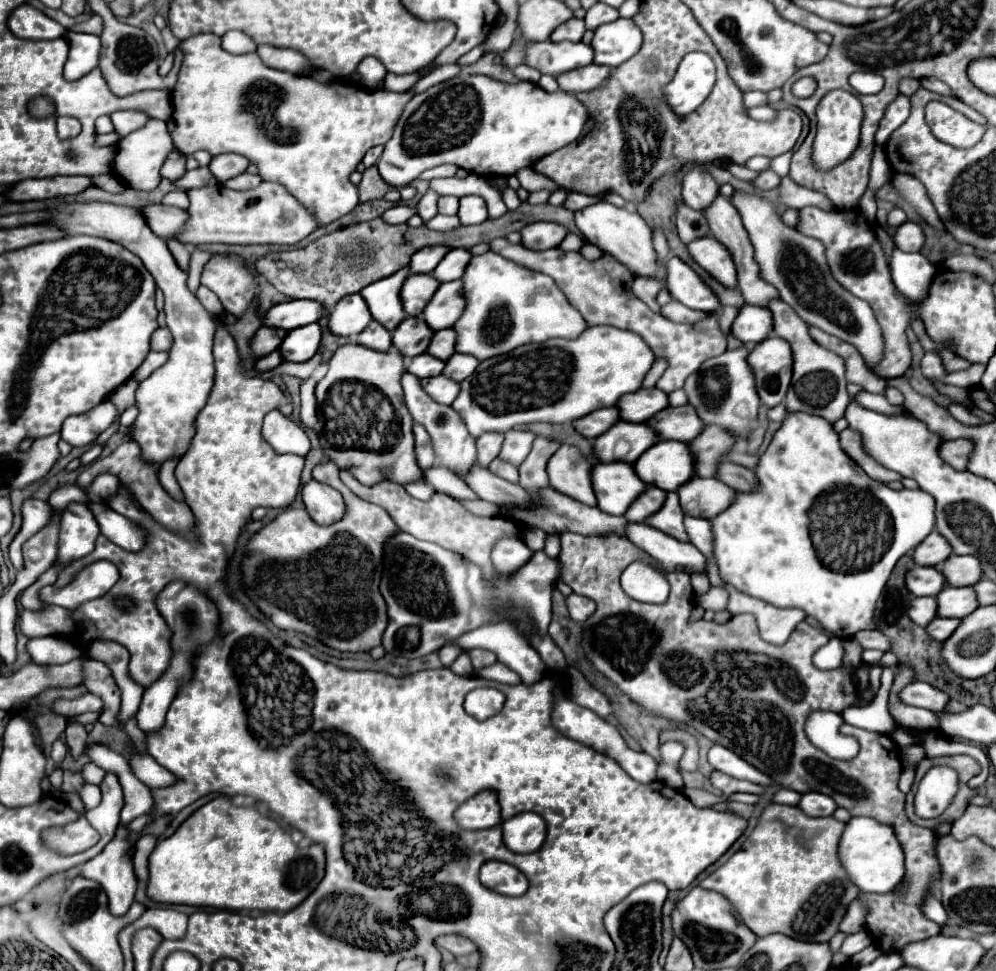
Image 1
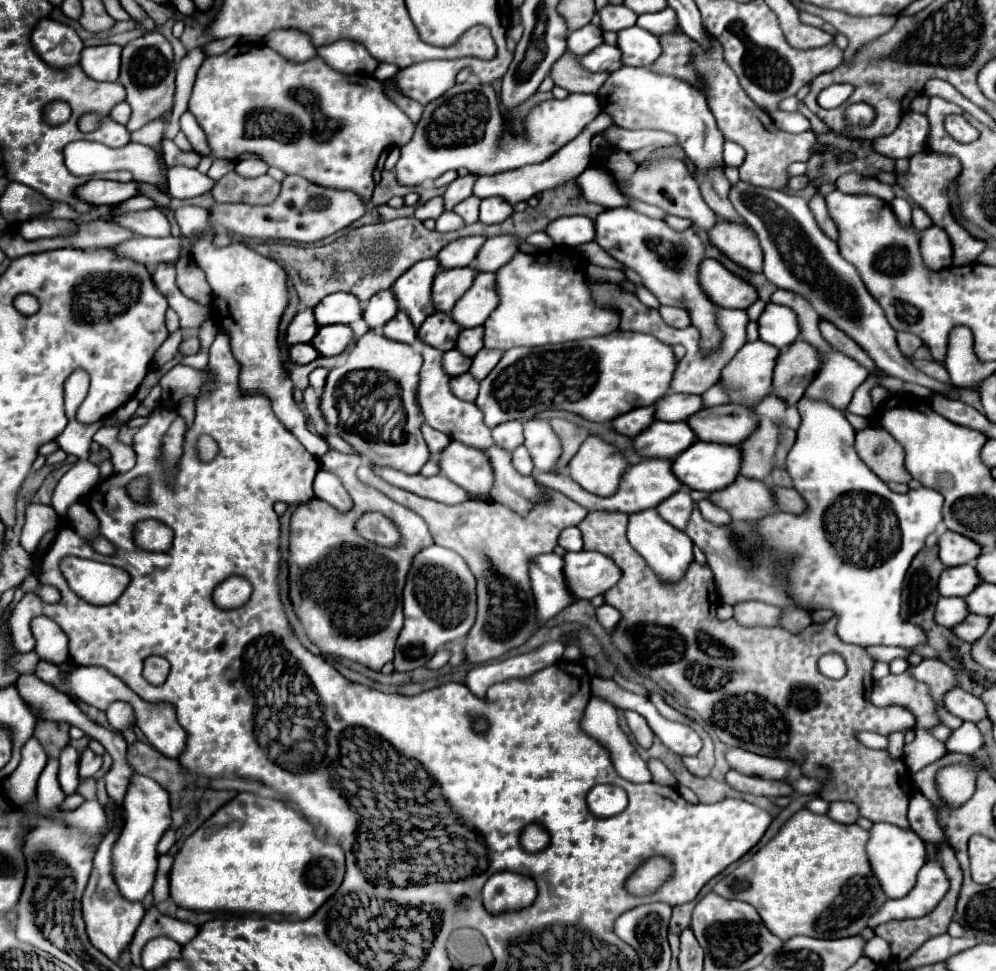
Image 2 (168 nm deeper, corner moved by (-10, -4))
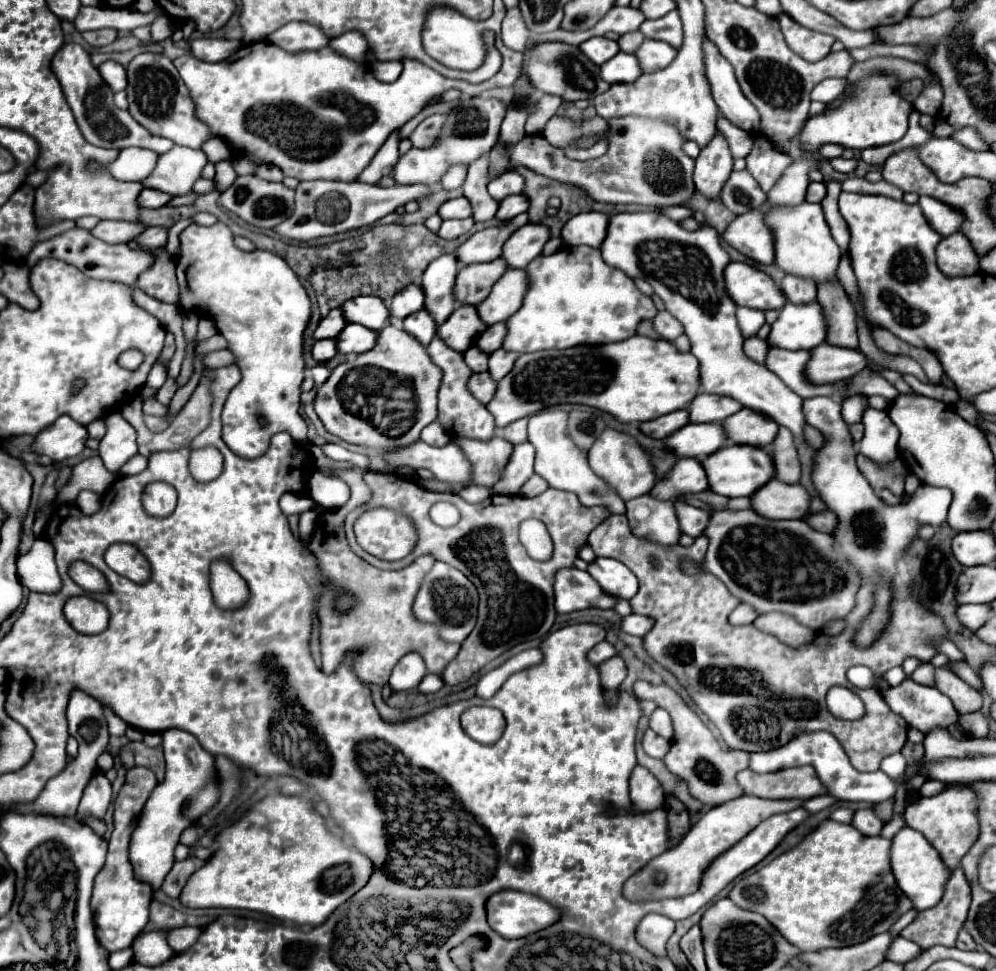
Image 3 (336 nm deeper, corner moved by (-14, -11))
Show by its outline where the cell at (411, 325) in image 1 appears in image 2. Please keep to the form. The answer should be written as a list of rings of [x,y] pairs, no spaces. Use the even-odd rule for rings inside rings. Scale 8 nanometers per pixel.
[[[436,311],[418,329],[418,339],[430,343],[432,347],[438,347],[440,351],[450,351],[456,347],[456,339],[460,331],[462,327],[452,319],[450,313]]]

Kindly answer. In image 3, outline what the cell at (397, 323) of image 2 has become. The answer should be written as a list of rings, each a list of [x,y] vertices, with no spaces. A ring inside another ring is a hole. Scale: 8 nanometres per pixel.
[[[420,310],[416,314],[410,314],[404,322],[402,322],[402,328],[408,332],[408,334],[414,334],[414,338],[418,338],[418,342],[422,342],[424,346],[436,336],[436,324],[434,320],[430,318],[430,314],[426,310]]]

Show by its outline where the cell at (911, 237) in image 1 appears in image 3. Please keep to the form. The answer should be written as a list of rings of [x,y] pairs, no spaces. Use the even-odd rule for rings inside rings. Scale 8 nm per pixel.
[[[954,232],[938,242],[936,264],[946,276],[972,276],[980,272],[978,256],[960,232]]]

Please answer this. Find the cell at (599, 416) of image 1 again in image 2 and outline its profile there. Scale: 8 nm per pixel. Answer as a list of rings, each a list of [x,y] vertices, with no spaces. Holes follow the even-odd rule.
[[[650,405],[650,407],[642,407],[642,409],[634,409],[626,415],[620,415],[618,419],[612,421],[614,429],[622,435],[628,435],[628,437],[636,437],[640,435],[646,427],[650,427],[654,423],[654,411],[656,407]]]

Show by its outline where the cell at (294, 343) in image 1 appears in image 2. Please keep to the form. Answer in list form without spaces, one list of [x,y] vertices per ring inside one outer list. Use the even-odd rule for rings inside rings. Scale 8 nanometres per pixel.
[[[338,323],[338,325],[320,327],[318,335],[312,341],[314,341],[314,347],[318,347],[322,357],[330,357],[330,355],[342,353],[350,345],[352,337],[354,337],[352,329],[348,325]]]

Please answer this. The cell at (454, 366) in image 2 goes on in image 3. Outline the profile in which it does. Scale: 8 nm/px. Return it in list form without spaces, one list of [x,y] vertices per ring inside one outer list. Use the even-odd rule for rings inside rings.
[[[470,346],[470,350],[464,352],[464,358],[466,358],[466,364],[470,366],[470,370],[474,374],[488,370],[488,354],[480,352],[476,346]]]

